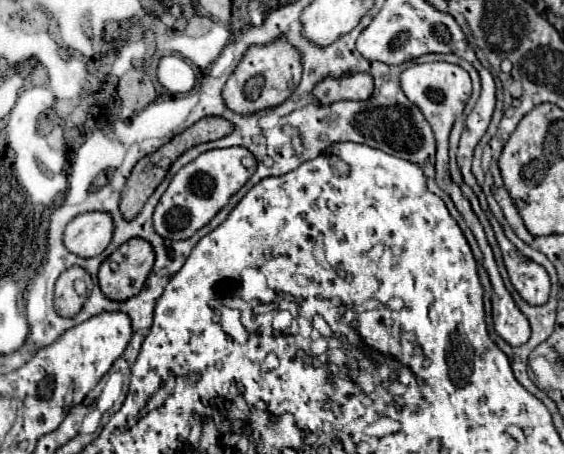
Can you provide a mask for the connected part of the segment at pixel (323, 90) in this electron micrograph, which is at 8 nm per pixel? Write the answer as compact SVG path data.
M352 74L350 78L326 78L314 86L314 100L320 106L330 106L340 100L368 100L374 90L370 74Z

